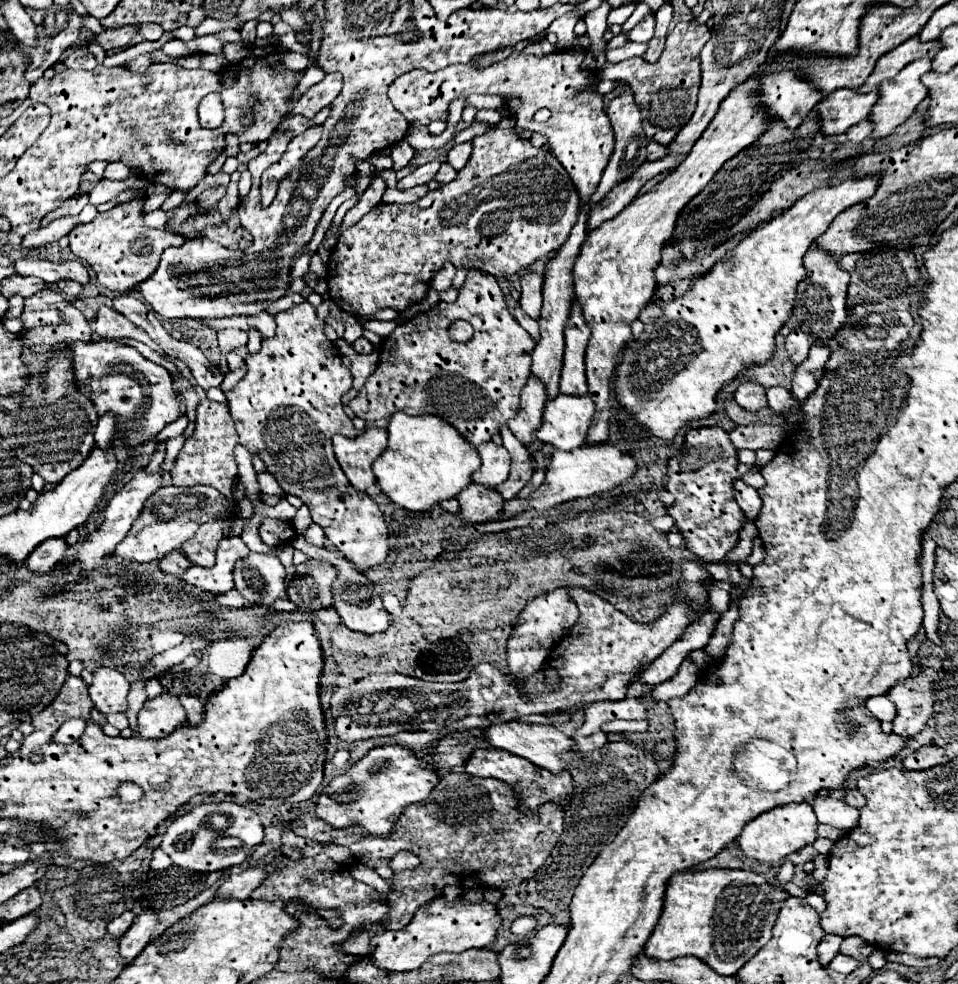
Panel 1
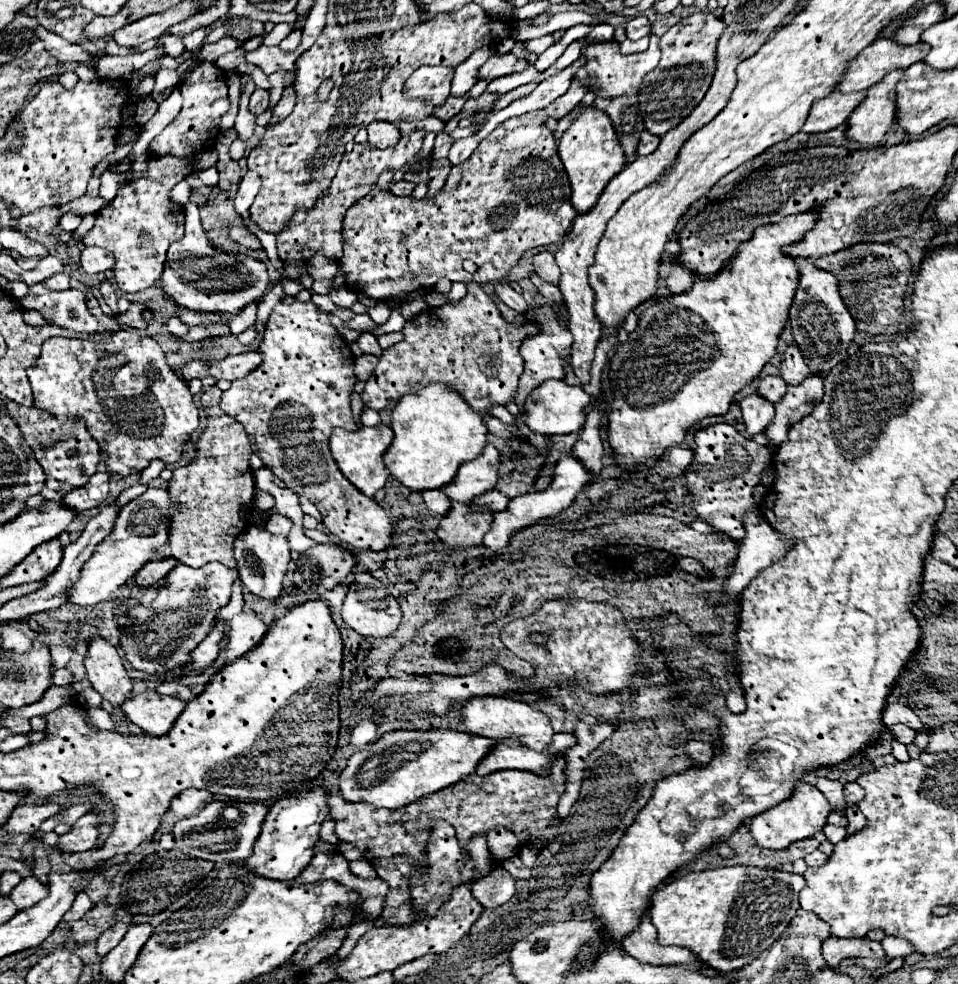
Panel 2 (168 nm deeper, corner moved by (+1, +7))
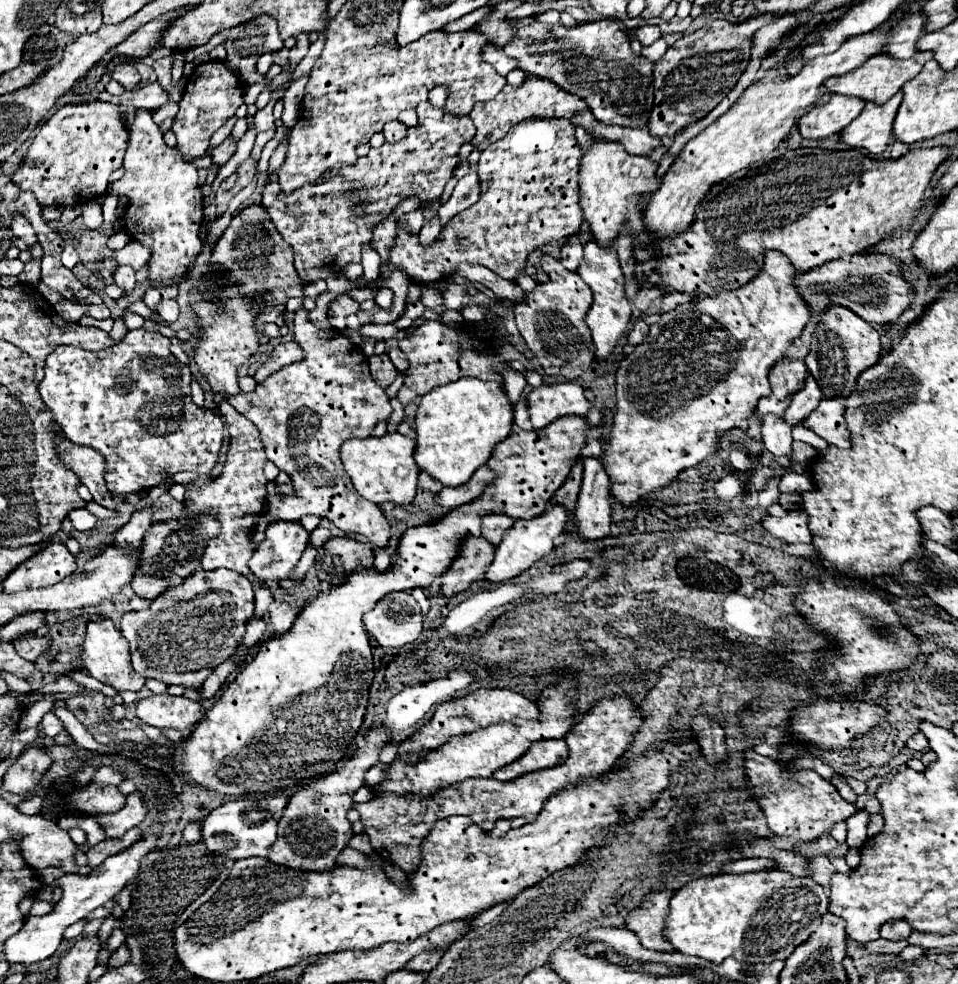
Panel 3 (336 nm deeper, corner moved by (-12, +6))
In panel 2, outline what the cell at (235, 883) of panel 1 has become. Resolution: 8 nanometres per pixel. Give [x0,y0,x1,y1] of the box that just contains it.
[246,789,328,881]

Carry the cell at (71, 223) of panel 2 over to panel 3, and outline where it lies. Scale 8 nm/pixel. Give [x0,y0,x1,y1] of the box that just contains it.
[81,200,103,230]

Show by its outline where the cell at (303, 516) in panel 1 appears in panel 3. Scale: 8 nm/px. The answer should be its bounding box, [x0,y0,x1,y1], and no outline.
[309,526,331,548]

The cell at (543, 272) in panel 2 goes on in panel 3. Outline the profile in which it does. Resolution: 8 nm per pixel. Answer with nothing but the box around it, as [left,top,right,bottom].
[561,232,583,270]

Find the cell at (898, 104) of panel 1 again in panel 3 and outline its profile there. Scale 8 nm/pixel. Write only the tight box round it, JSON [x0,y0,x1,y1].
[841,92,901,154]

